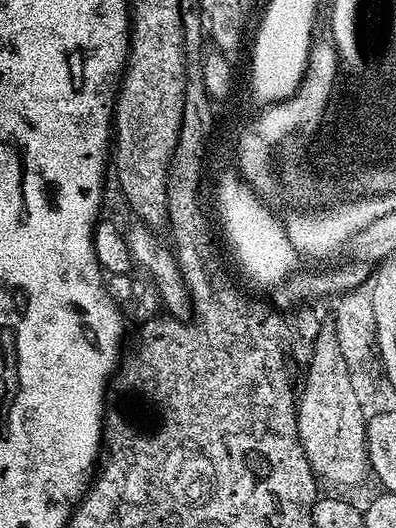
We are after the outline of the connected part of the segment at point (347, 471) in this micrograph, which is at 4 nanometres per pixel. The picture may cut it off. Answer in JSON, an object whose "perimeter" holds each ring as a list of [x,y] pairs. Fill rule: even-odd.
{"perimeter":[[[333,323],[322,325],[319,336],[312,343],[312,349],[314,353],[306,368],[306,385],[300,388],[296,396],[300,442],[311,470],[325,487],[327,484],[330,490],[354,488],[364,483],[370,472],[370,455],[366,449],[368,416],[362,413],[362,400],[350,377],[352,365],[341,353]]]}

